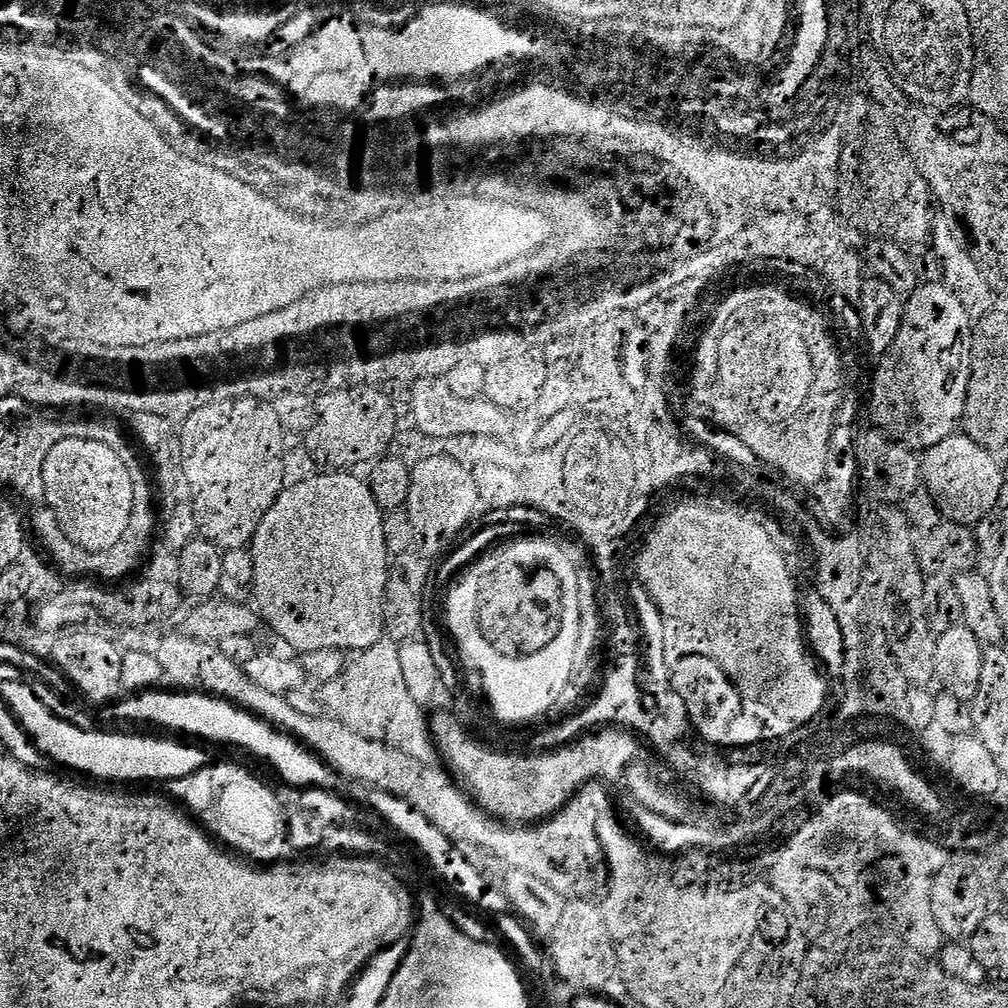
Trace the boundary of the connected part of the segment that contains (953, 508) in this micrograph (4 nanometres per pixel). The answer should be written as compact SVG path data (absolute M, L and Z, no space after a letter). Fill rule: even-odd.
M967 434L950 435L942 442L938 442L938 446L923 453L922 484L940 507L940 515L945 521L976 526L979 520L984 520L991 512L993 515L997 511L1006 472L1000 469L999 462L992 456L995 455L989 449L978 446L978 442L974 442Z

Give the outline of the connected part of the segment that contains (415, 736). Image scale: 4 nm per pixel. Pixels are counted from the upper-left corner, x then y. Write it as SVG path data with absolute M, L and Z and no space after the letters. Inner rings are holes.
M381 638L377 644L366 651L353 655L340 672L340 676L323 681L324 689L319 690L318 696L323 701L325 709L335 719L344 723L347 728L362 734L362 738L377 740L382 744L402 750L402 754L410 754L410 758L418 758L418 762L432 764L437 759L436 745L432 743L429 721L426 719L425 709L410 698L410 690L406 690L406 678L402 678L400 666L400 651L397 641Z

